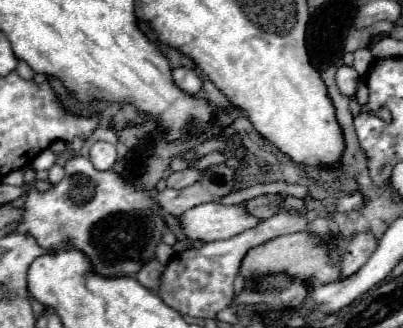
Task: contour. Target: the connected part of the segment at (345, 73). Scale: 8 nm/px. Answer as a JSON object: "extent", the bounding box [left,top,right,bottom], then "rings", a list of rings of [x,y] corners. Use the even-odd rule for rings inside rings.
{"extent":[337,66,359,96],"rings":[[[341,66],[337,70],[337,86],[345,96],[355,96],[357,90],[357,82],[359,82],[359,74],[355,72],[353,66]]]}

